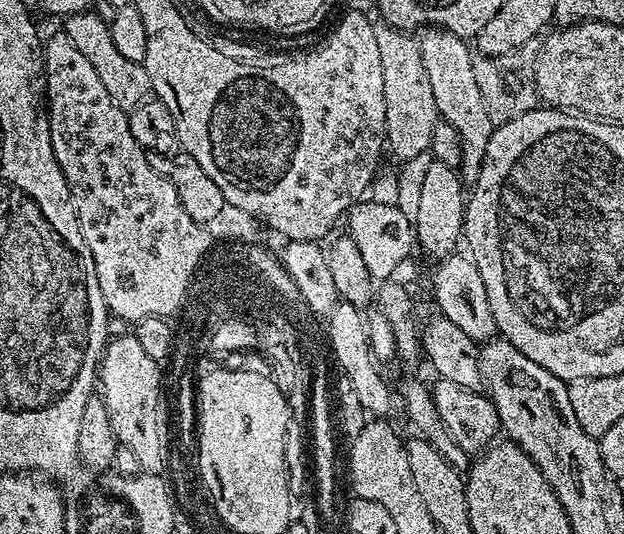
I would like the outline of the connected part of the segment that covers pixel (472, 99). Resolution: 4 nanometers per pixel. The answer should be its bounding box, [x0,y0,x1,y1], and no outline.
[417,27,493,185]

